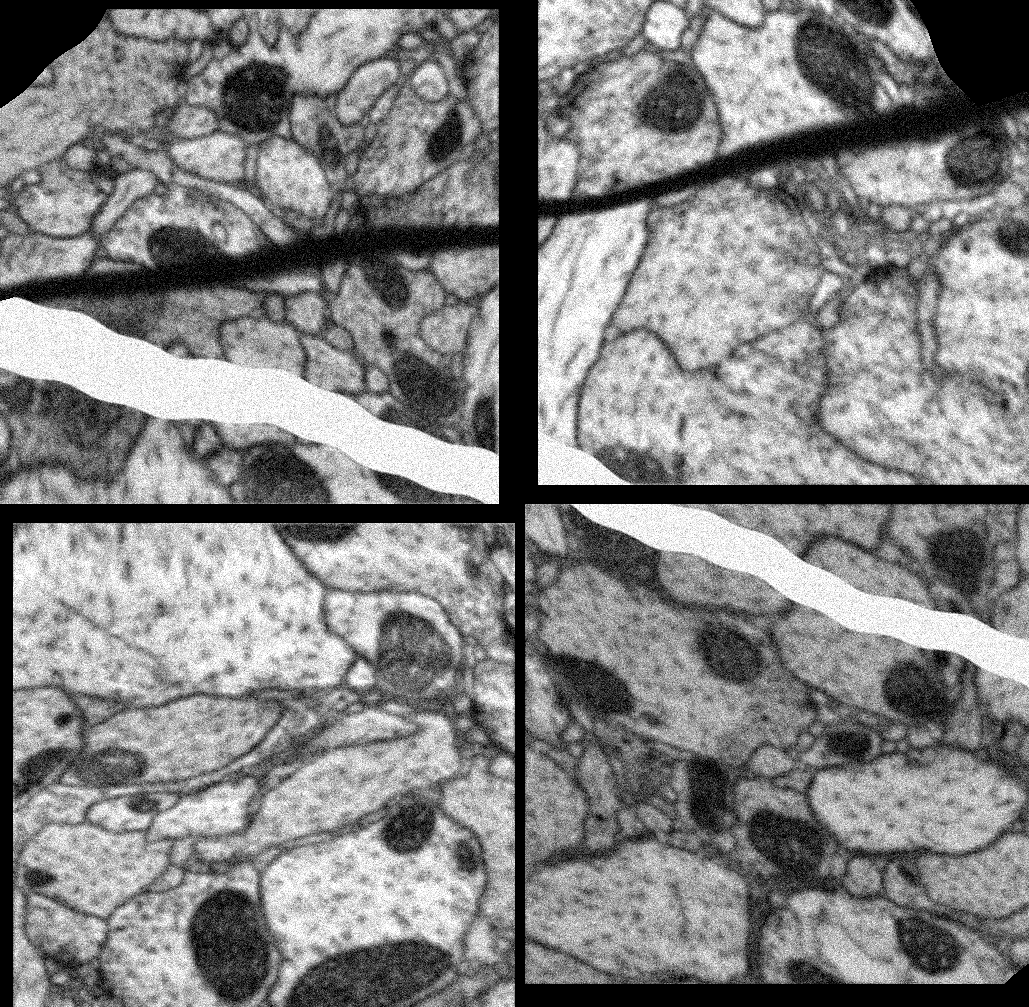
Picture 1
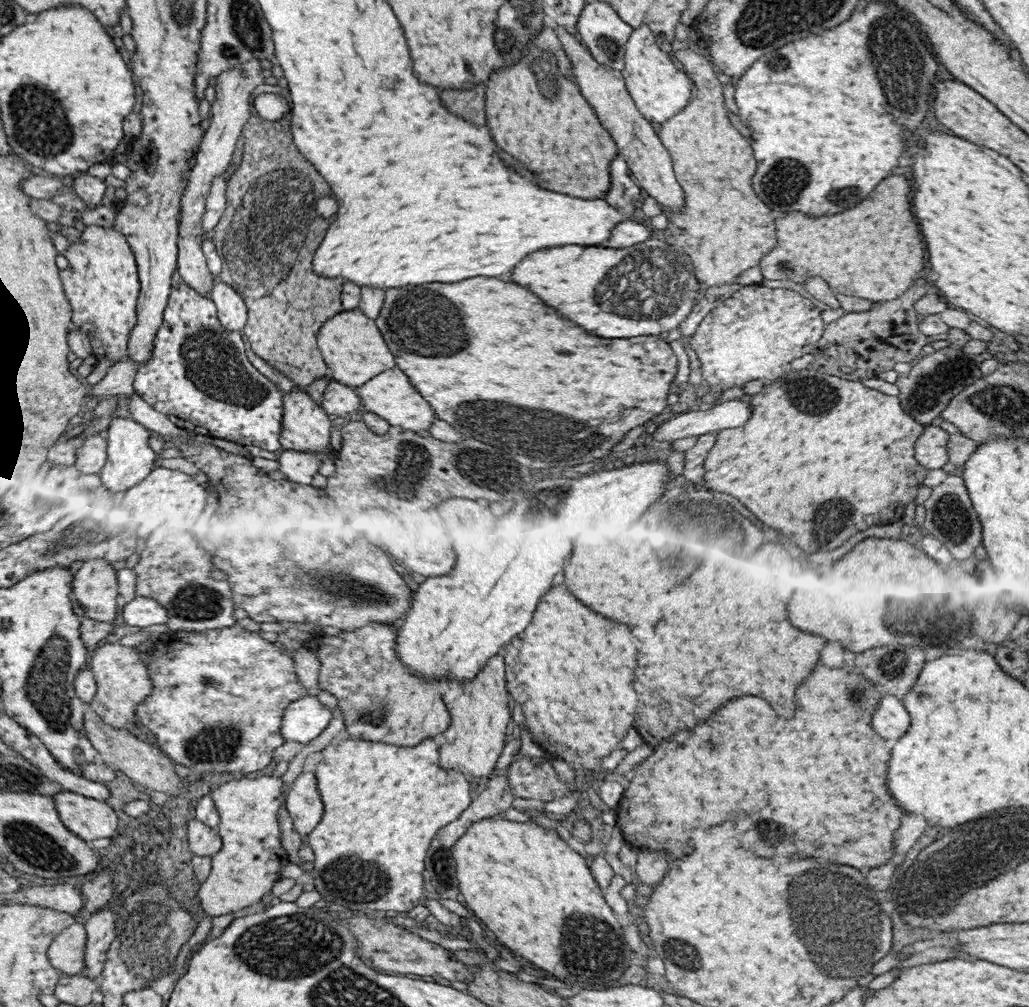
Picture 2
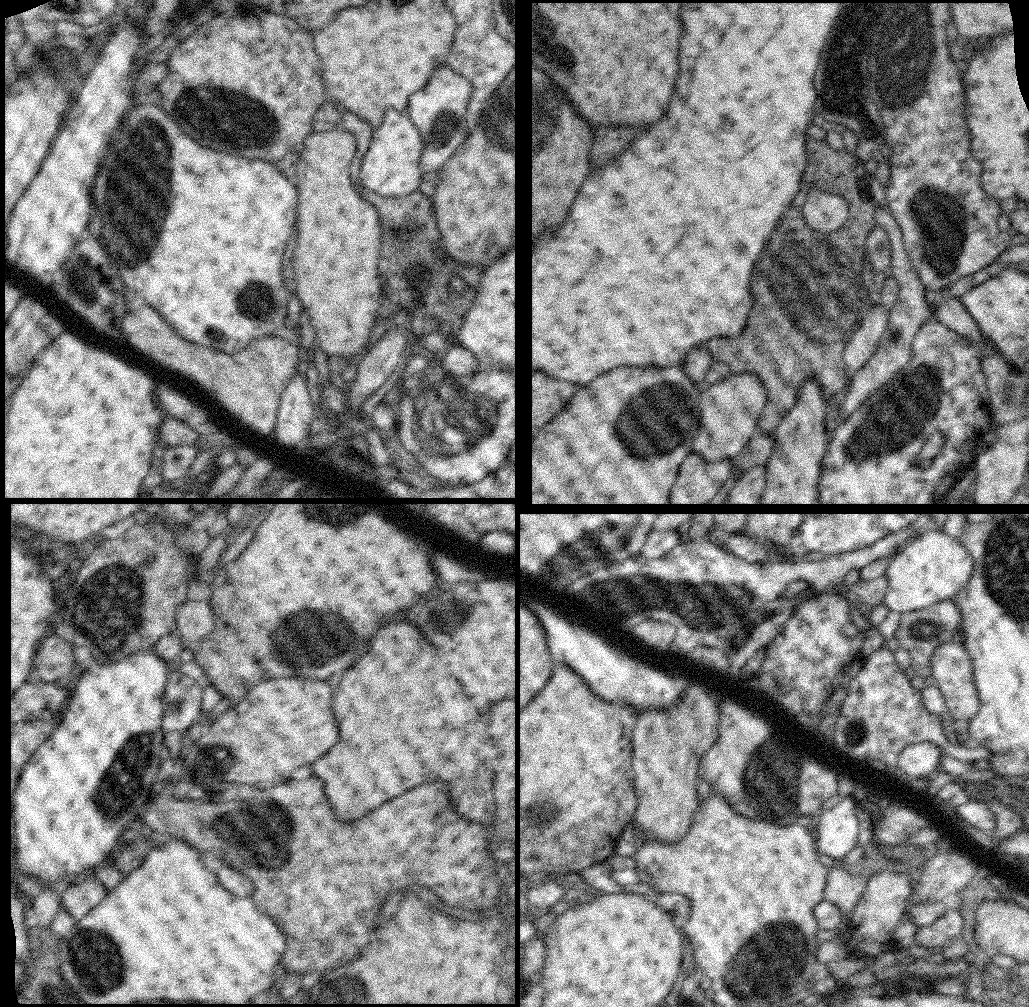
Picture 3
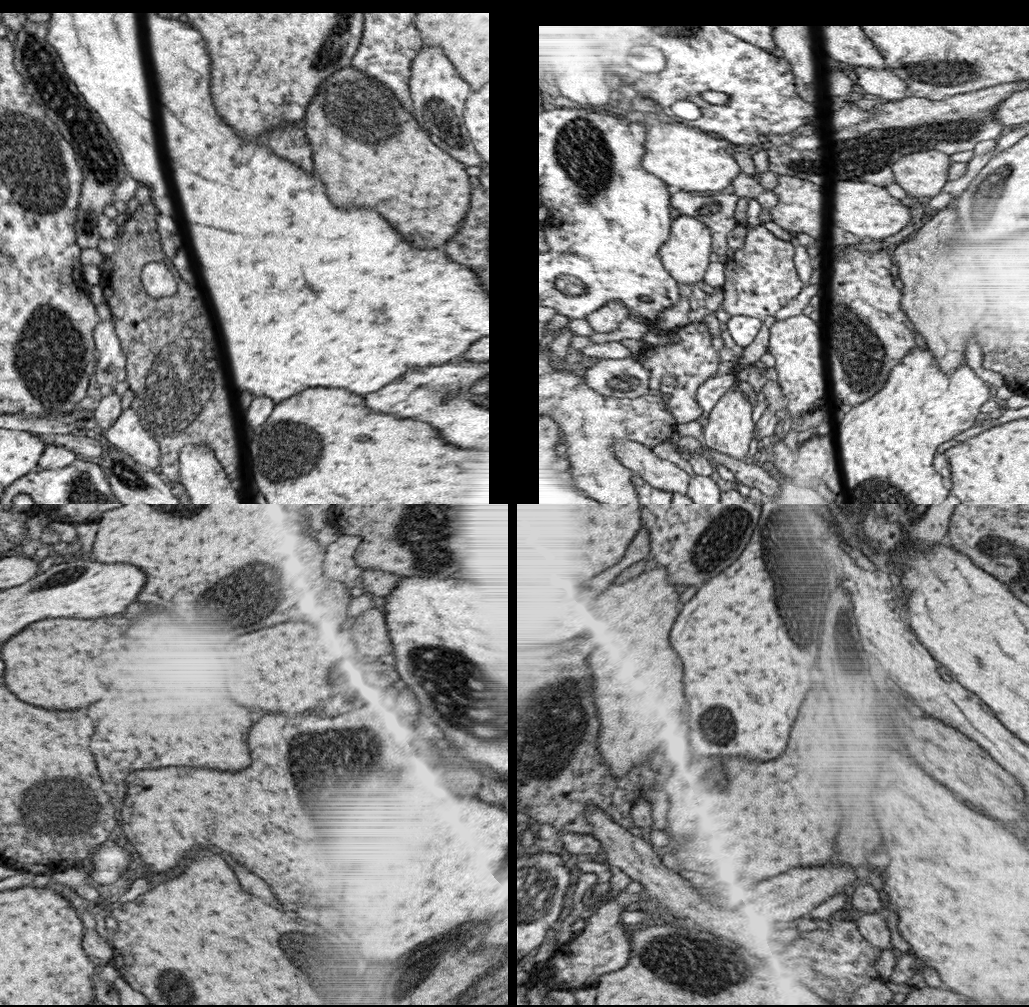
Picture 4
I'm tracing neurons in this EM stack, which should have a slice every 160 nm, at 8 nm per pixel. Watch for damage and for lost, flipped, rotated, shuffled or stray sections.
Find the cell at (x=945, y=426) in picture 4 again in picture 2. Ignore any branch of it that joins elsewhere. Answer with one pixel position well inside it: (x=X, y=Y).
(x=383, y=808)

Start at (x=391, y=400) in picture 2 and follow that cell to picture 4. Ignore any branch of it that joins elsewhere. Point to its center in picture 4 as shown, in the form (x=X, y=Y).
(x=840, y=37)

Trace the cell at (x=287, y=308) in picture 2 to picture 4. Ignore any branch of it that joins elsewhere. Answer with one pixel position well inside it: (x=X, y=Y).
(x=193, y=390)

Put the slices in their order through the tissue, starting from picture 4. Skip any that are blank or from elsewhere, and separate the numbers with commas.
4, 3, 1, 2

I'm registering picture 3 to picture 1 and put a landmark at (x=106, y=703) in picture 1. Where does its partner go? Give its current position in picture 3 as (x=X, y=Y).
(x=616, y=174)

